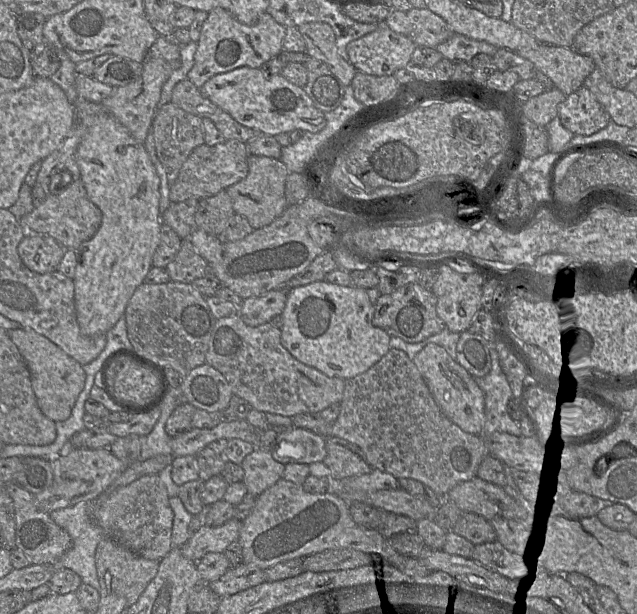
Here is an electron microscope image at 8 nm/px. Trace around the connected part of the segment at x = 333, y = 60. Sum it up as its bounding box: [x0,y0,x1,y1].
[298,22,357,87]

